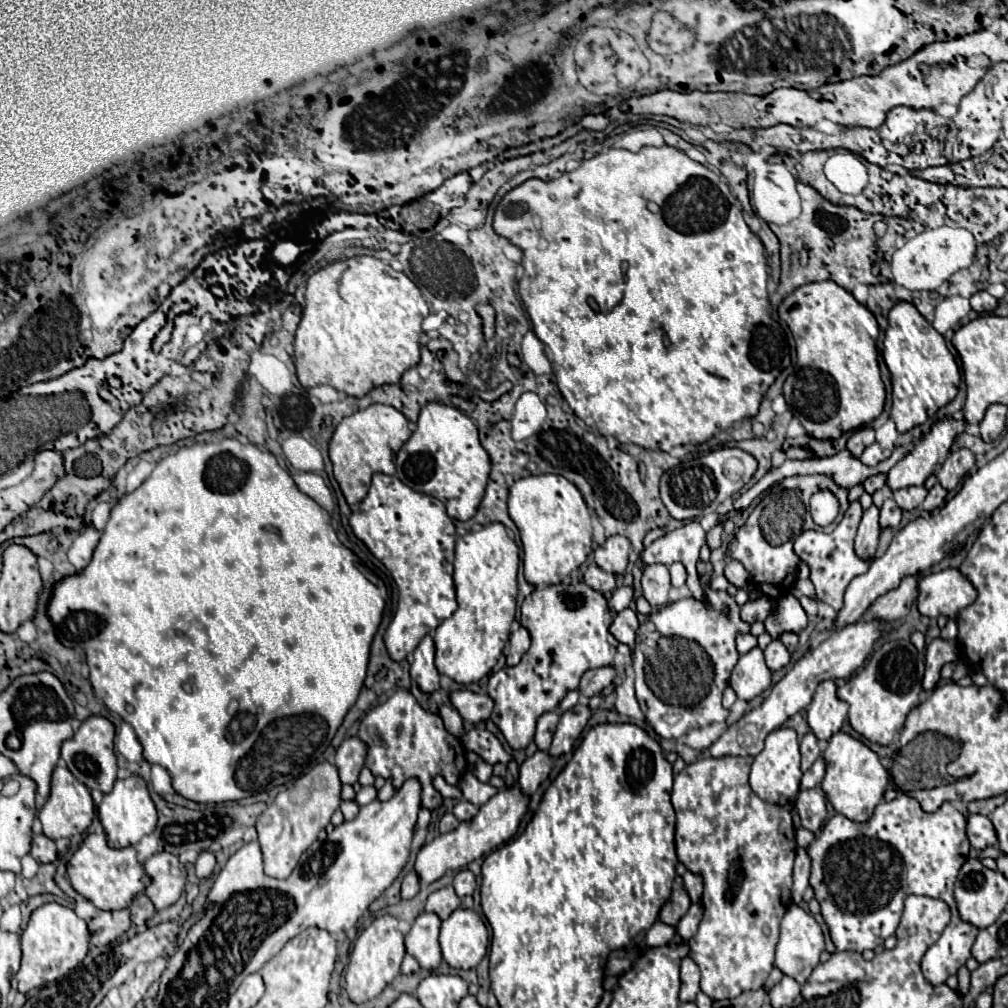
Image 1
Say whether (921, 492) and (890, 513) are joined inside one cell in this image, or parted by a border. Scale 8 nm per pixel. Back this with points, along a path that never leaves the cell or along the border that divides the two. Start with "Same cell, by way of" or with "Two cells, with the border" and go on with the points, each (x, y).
Two cells, with the border (890, 496), (892, 500), (895, 500), (895, 503), (899, 506), (899, 509), (901, 509), (901, 511), (903, 512)

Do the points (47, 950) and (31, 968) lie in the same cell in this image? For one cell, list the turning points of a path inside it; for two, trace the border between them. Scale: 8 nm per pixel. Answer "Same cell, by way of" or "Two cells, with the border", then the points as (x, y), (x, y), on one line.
Same cell, by way of (38, 958)

